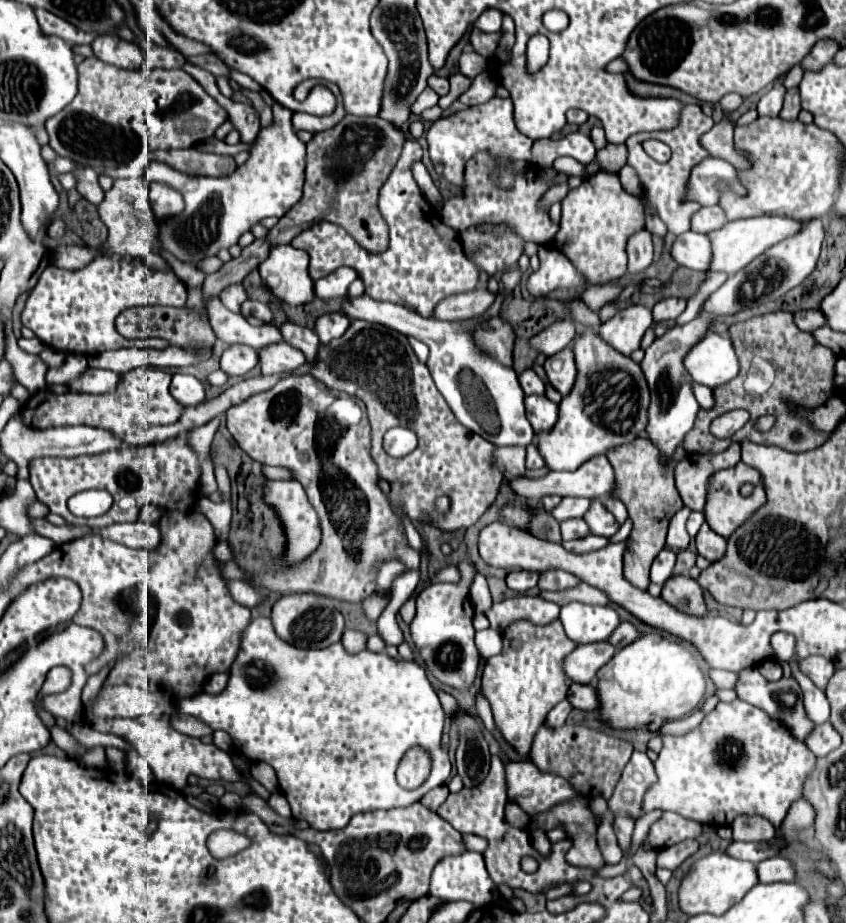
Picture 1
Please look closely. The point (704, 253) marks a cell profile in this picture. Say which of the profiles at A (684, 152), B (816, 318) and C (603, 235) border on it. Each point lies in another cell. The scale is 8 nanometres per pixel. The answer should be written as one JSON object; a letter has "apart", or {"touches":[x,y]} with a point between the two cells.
{"A":{"touches":[683,233]},"B":"apart","C":"apart"}

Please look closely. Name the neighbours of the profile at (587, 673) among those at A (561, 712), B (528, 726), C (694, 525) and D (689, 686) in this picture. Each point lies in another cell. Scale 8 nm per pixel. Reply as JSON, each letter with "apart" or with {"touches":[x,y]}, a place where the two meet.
{"A":"apart","B":{"touches":[564,661]},"C":"apart","D":{"touches":[604,666]}}

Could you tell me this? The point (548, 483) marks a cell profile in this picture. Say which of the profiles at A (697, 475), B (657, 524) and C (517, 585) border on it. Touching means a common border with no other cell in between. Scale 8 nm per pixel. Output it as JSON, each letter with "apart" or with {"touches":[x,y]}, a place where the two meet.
{"A":"apart","B":{"touches":[614,473]},"C":"apart"}

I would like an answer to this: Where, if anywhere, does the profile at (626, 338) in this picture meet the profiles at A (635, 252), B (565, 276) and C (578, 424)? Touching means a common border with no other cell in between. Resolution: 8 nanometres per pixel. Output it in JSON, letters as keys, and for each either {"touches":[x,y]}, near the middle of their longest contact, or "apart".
{"A":"apart","B":"apart","C":{"touches":[611,346]}}

